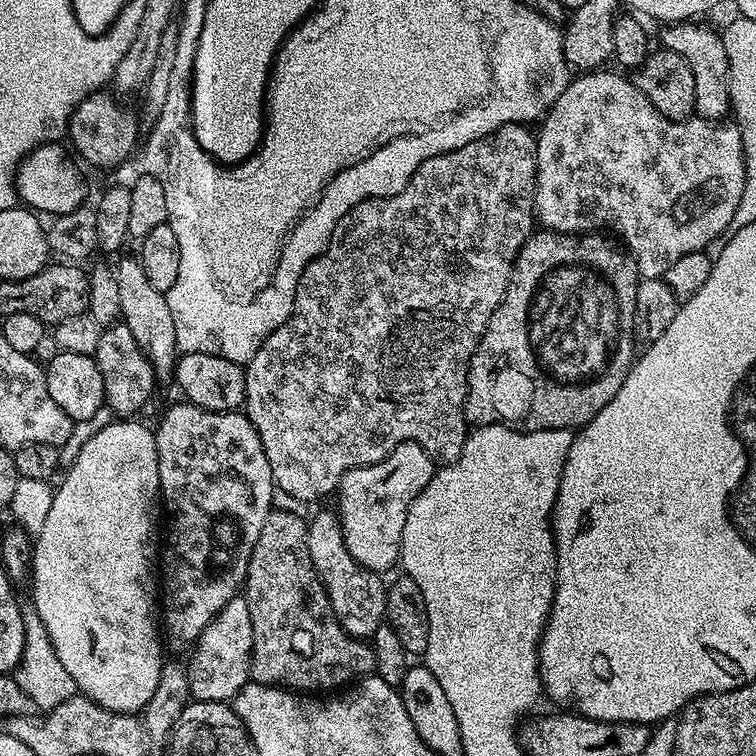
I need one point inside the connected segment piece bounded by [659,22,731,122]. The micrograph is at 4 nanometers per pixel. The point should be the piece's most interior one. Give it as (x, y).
(702, 48)

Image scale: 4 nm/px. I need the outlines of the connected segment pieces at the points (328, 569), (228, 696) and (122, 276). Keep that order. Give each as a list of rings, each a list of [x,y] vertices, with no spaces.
[[[335,511],[316,512],[307,521],[308,549],[314,562],[314,570],[320,575],[322,586],[328,595],[328,601],[336,621],[346,630],[346,634],[357,638],[371,638],[380,625],[385,623],[384,606],[386,603],[386,584],[381,573],[363,568],[346,550],[344,531],[340,527],[340,518]]]
[[[233,598],[222,606],[195,641],[196,653],[190,666],[190,692],[196,700],[228,702],[249,683],[252,663],[252,627],[250,610],[242,598]]]
[[[139,259],[124,260],[120,265],[115,265],[114,271],[118,282],[118,302],[122,323],[130,330],[130,334],[134,334],[134,342],[138,342],[138,346],[146,354],[157,377],[171,377],[176,371],[178,349],[167,295],[150,286],[150,281],[146,278],[146,270],[142,270]]]

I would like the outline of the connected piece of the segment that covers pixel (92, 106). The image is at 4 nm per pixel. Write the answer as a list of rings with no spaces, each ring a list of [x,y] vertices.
[[[111,91],[91,92],[68,118],[66,136],[67,139],[72,139],[72,144],[76,147],[75,155],[80,155],[86,163],[93,164],[96,168],[112,168],[120,163],[123,165],[133,155],[137,147],[136,138],[142,134],[139,115],[128,108],[119,108],[116,103],[117,97]]]

